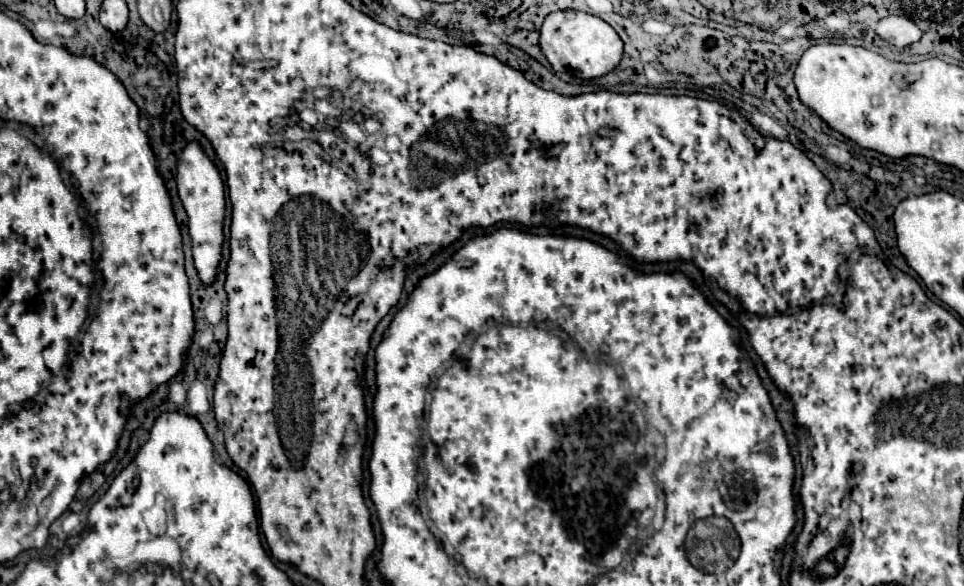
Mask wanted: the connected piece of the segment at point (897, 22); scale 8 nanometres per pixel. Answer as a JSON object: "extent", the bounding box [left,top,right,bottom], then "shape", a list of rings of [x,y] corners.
{"extent":[875,16,923,48],"shape":[[[887,16],[887,18],[879,20],[875,26],[875,32],[885,42],[889,42],[897,48],[909,46],[909,44],[921,40],[921,36],[923,36],[923,32],[915,26],[915,22],[911,22],[909,18],[903,18],[903,16]]]}

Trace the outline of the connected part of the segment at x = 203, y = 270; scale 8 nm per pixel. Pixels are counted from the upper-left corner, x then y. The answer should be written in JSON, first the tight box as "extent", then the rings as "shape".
{"extent":[177,142,225,286],"shape":[[[189,142],[177,160],[177,194],[187,212],[187,228],[193,246],[193,260],[197,274],[205,286],[211,286],[219,272],[219,262],[223,258],[223,224],[225,224],[225,186],[221,174],[213,160],[203,152],[199,142]]]}

